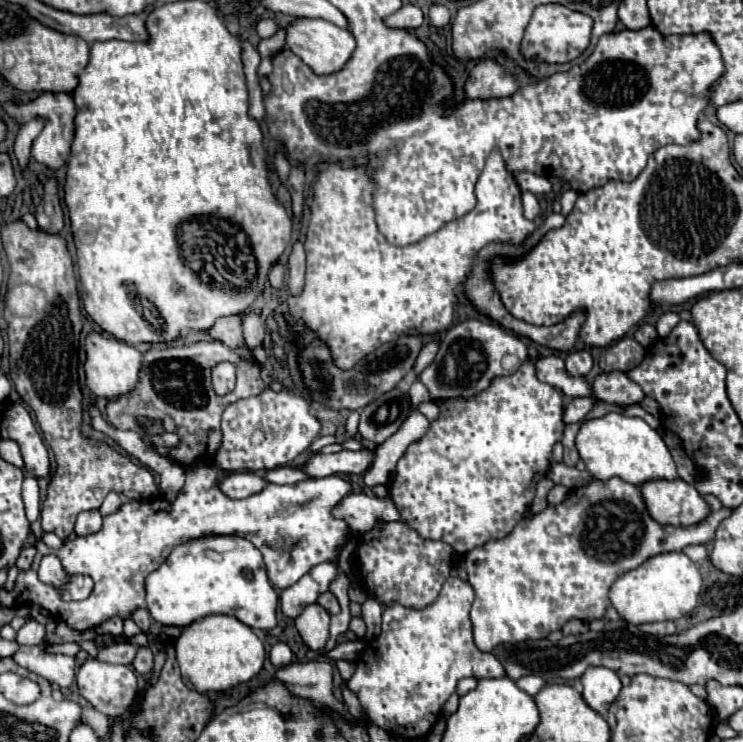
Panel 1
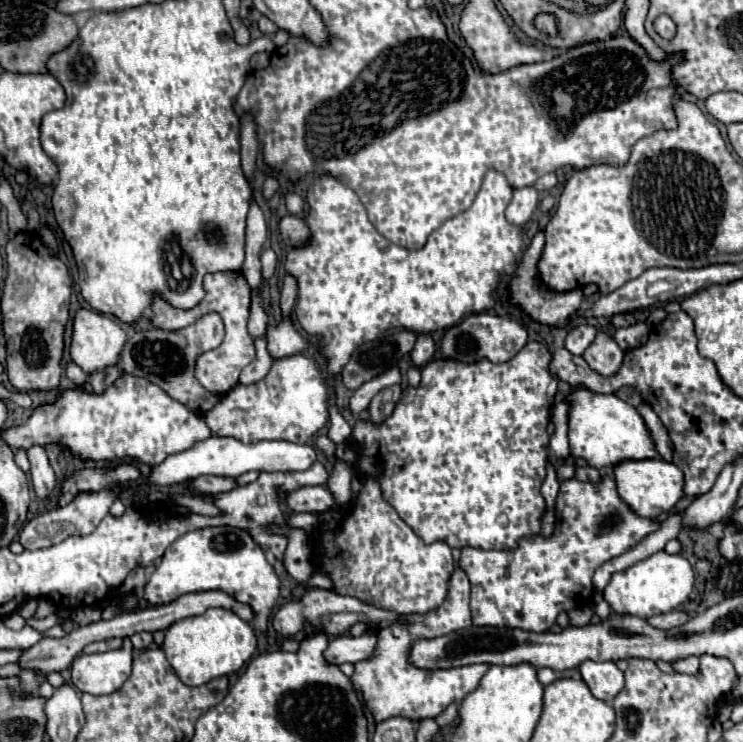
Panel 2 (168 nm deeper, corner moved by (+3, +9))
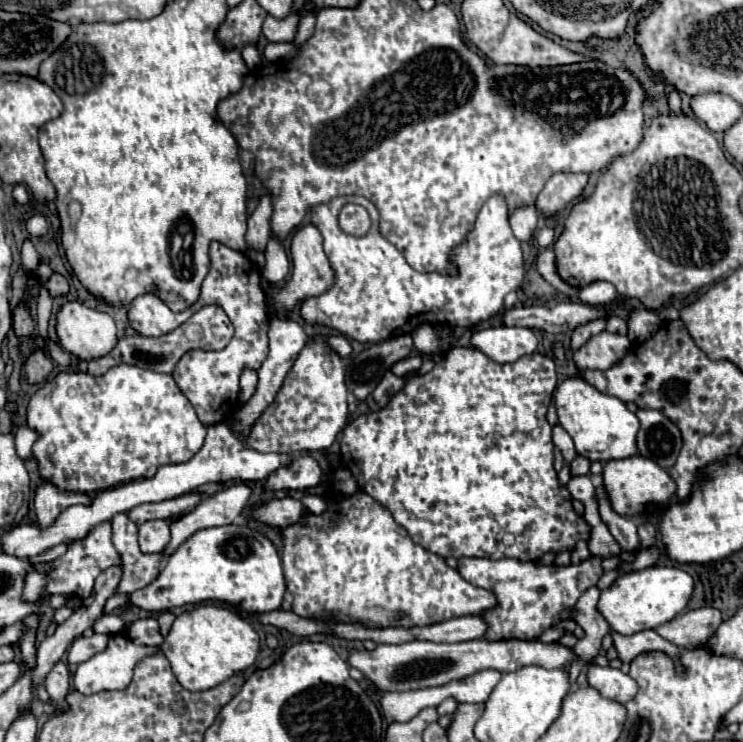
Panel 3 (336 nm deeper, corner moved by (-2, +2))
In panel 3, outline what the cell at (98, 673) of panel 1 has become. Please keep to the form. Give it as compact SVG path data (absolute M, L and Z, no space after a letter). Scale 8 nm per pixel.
M115 633L115 635L109 635L109 643L105 647L105 651L93 655L93 659L87 659L85 663L79 663L75 675L73 675L73 685L79 693L83 695L93 695L93 693L99 693L99 691L111 691L111 689L125 689L129 683L131 683L131 677L133 677L133 667L149 657L149 655L155 655L155 653L161 653L159 647L145 647L145 645L137 645L133 643L127 635L123 633Z

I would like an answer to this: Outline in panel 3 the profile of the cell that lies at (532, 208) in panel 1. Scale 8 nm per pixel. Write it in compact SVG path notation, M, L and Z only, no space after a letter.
M533 205L515 209L509 215L509 223L511 223L513 235L519 241L529 241L533 237L533 231L537 229L537 219L539 219L539 215L537 215L537 209Z

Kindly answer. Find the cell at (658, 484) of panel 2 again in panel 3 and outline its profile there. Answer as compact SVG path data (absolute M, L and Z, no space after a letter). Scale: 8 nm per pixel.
M641 455L607 461L603 465L603 487L609 495L613 511L623 517L641 517L647 503L667 505L673 499L677 489L675 481L669 477L669 473L663 467L659 467L657 463Z

